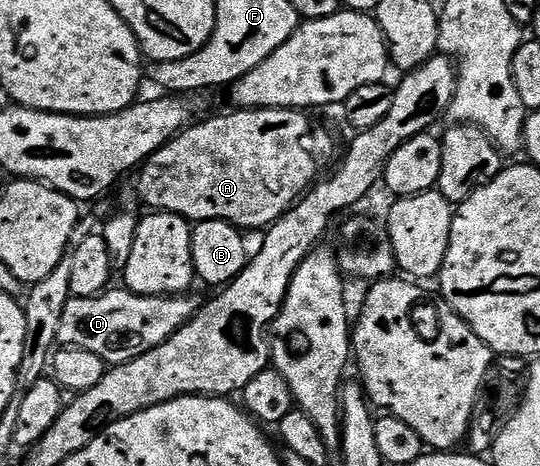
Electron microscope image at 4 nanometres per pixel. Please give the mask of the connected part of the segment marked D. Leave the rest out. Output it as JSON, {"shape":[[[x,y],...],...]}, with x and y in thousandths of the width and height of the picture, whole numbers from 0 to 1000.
{"shape":[[[231,616],[211,618],[198,618],[196,627],[185,629],[178,637],[131,635],[124,657],[119,659],[119,672],[111,687],[106,727],[109,742],[170,753],[170,762],[185,762],[185,770],[204,788],[228,783],[289,745],[296,745],[296,736],[304,736],[346,697],[370,661],[369,648],[359,648],[352,633],[269,637],[257,629],[244,629]]]}

